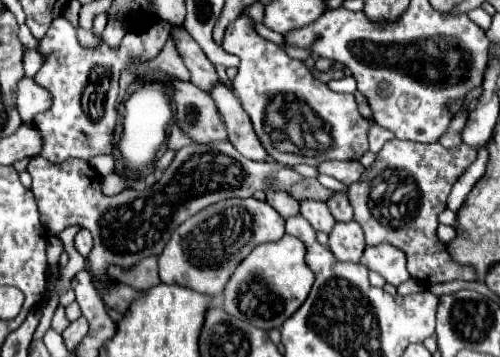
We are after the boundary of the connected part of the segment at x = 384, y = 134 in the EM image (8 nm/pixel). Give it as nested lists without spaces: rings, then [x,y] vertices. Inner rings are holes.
[[[371,124],[371,128],[369,128],[369,150],[377,154],[383,148],[383,144],[391,138],[393,138],[391,132],[387,132],[385,128],[379,128],[379,124]]]

